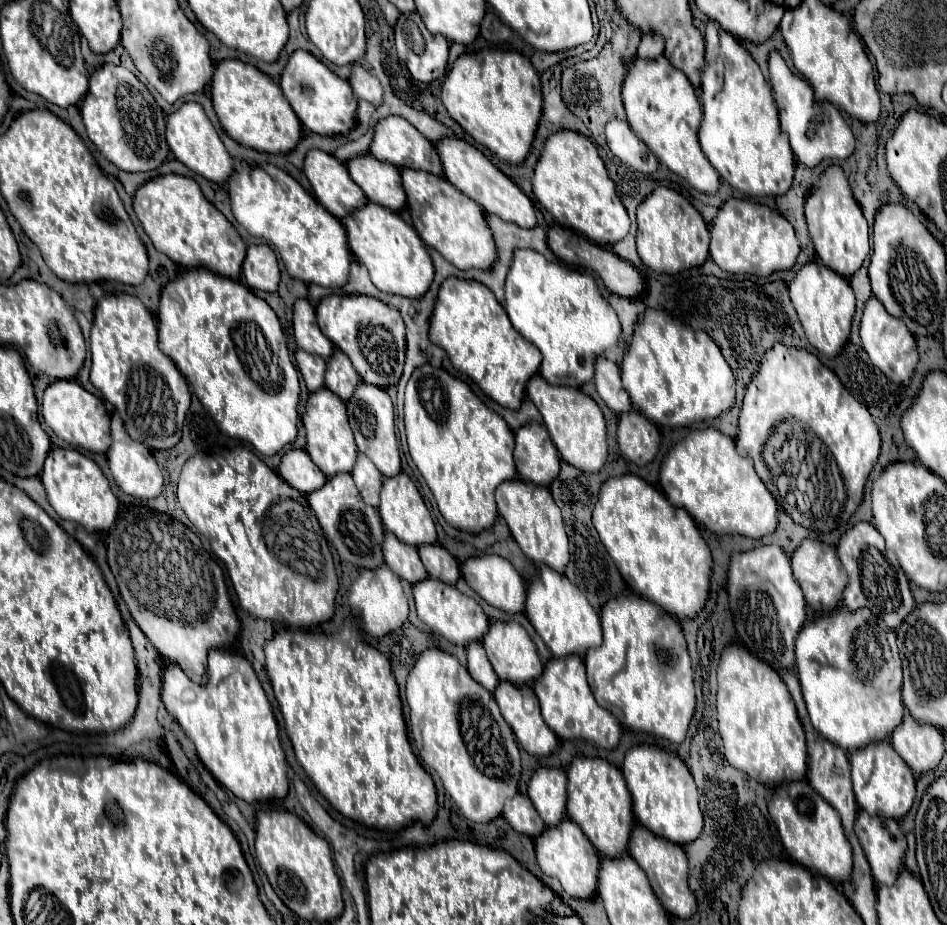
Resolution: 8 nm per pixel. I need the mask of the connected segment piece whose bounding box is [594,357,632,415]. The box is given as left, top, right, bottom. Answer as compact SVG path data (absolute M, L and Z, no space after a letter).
M600 357L598 365L596 365L596 391L602 397L602 401L614 411L614 413L624 413L632 409L632 401L628 391L624 389L622 381L620 381L620 369L616 363Z

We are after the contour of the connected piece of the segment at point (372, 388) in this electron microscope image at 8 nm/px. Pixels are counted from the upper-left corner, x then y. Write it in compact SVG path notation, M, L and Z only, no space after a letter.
M360 383L354 391L354 397L346 403L350 427L356 437L356 445L360 453L366 453L366 457L378 467L378 471L384 477L394 477L400 473L400 451L394 431L394 407L388 397L388 393L376 385Z

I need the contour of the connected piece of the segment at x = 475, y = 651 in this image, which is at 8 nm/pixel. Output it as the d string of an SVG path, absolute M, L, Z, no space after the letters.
M474 641L474 645L466 647L466 653L468 653L468 671L470 671L472 679L476 683L480 683L484 689L488 689L490 693L494 693L500 679L496 677L490 661L482 649L482 643Z

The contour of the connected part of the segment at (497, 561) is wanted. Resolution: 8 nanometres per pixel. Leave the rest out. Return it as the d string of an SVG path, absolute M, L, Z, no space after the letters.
M472 557L462 563L462 577L488 605L506 613L524 611L526 585L504 557Z

